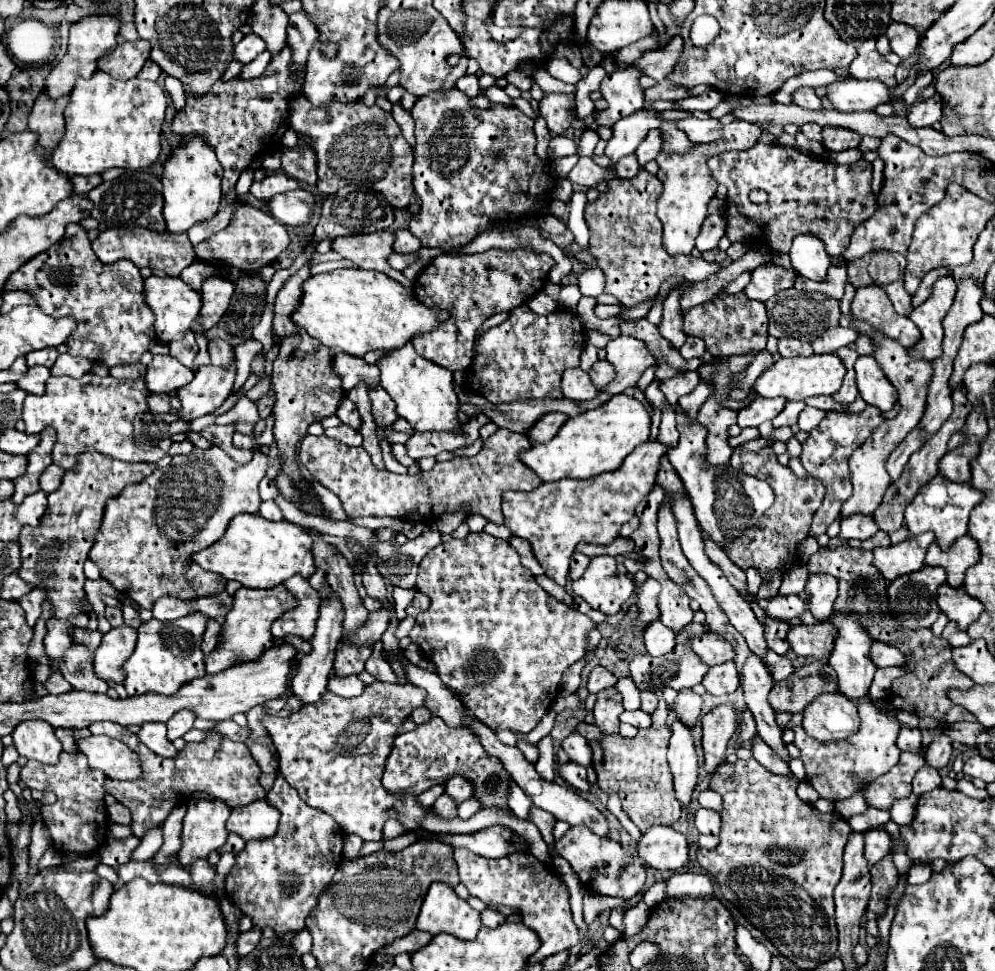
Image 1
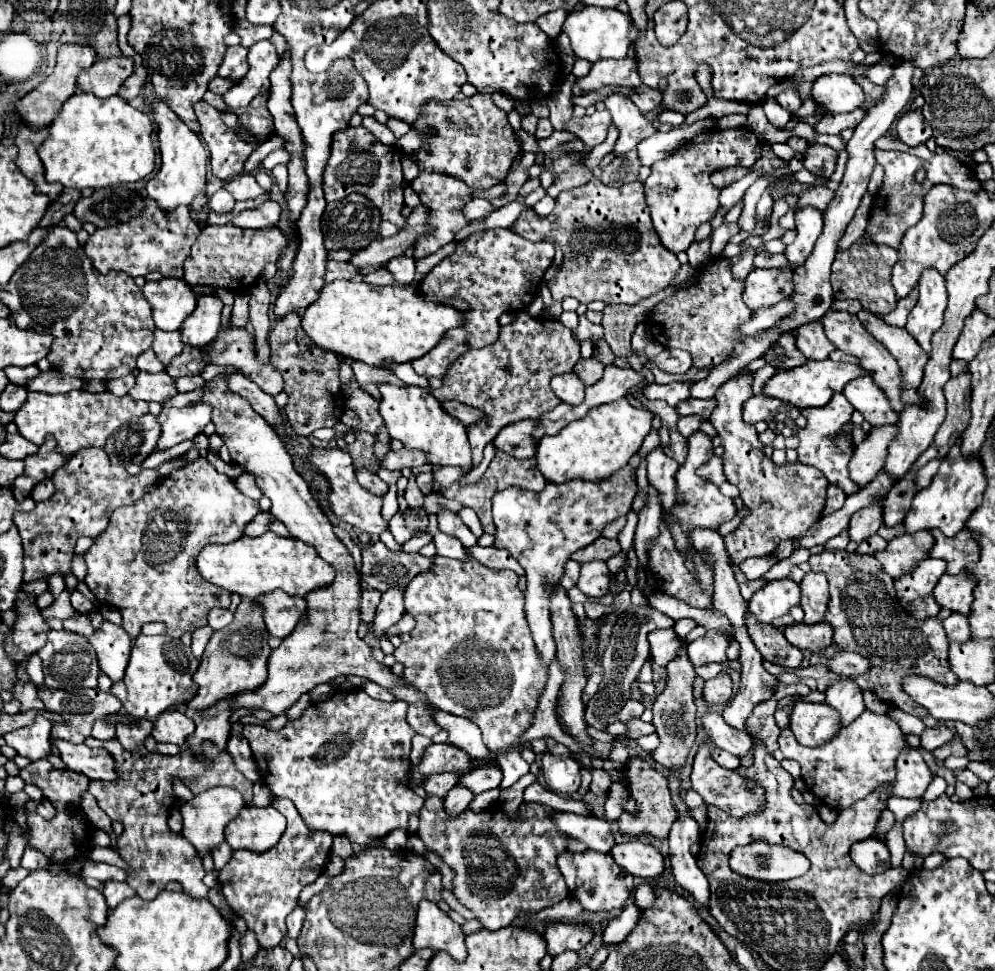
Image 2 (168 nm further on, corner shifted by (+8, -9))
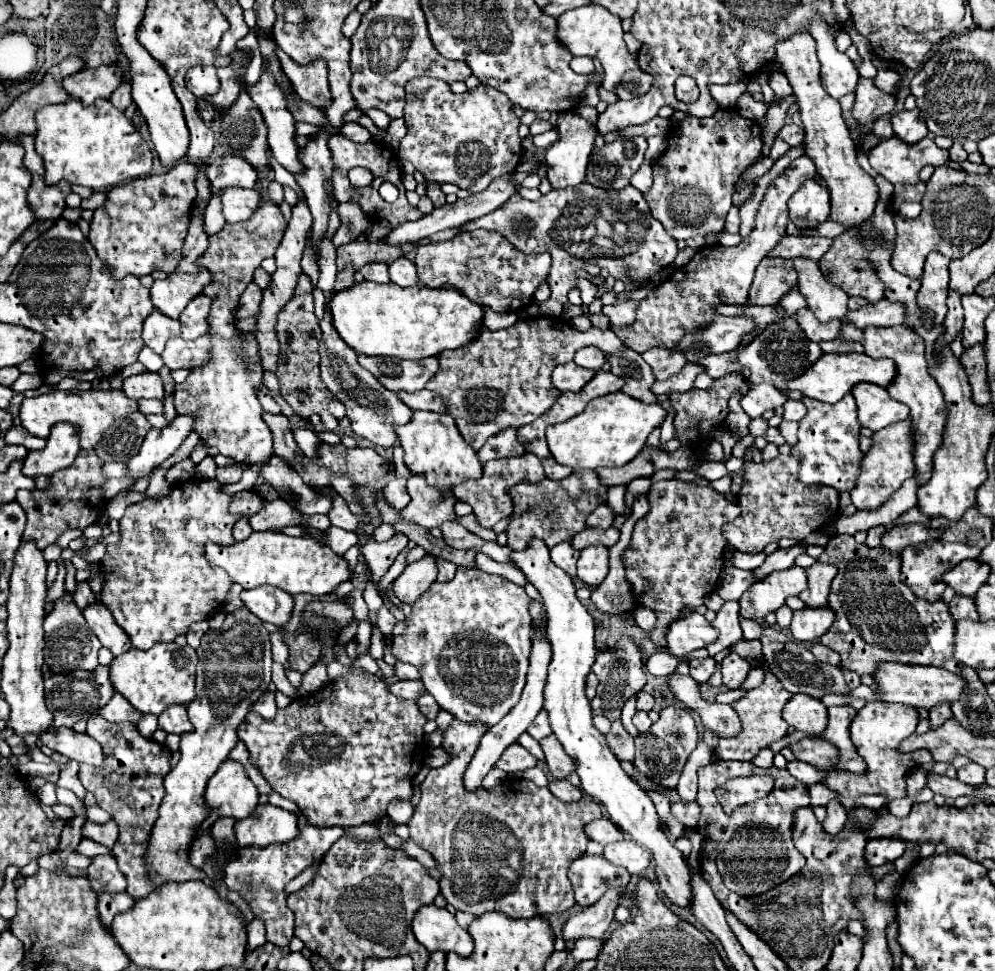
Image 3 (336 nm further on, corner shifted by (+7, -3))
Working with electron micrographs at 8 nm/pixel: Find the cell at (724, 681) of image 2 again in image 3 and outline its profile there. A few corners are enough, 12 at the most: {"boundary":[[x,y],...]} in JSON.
{"boundary":[[729,653],[721,661],[723,685],[739,689],[751,663]]}

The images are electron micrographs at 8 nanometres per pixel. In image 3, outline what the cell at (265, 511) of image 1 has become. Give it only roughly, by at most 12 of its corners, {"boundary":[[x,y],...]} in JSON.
{"boundary":[[239,519],[233,537],[237,541],[247,539],[251,529],[247,519]]}

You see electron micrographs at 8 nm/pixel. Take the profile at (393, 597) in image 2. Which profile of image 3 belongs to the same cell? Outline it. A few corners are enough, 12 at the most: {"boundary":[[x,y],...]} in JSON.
{"boundary":[[433,555],[409,563],[391,583],[393,595],[413,605],[437,577]]}

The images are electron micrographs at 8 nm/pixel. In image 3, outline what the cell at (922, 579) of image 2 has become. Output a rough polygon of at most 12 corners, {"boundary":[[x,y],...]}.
{"boundary":[[929,541],[901,553],[901,581],[937,601],[943,573],[979,549]]}

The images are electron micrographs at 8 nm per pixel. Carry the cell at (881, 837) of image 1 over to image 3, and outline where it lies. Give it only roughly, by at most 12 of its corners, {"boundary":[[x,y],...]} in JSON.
{"boundary":[[897,837],[869,839],[867,865],[885,865],[905,853]]}

